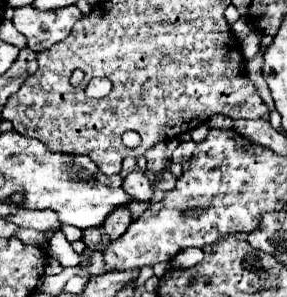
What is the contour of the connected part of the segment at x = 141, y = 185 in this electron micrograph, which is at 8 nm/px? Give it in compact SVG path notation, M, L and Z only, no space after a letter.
M140 169L130 171L130 173L124 177L124 185L122 185L122 187L124 187L124 191L126 191L134 201L150 201L152 191L154 191L150 179L148 179L146 173L140 171Z

